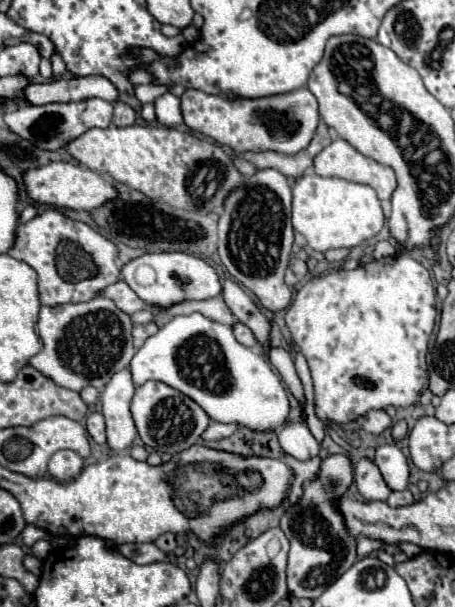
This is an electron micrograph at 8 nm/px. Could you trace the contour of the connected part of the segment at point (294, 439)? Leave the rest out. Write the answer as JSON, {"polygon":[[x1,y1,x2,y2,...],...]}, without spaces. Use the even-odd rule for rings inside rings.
{"polygon":[[285,422,279,428,279,444,297,460,309,460,311,456,319,454,319,444,303,422]]}

